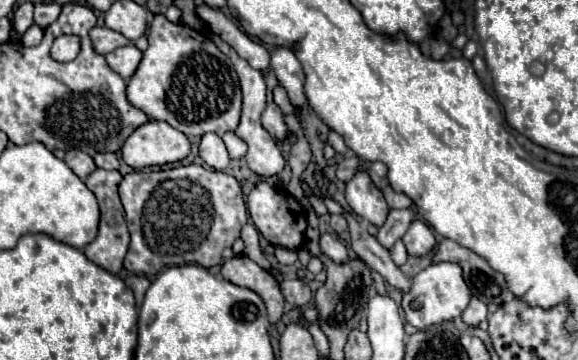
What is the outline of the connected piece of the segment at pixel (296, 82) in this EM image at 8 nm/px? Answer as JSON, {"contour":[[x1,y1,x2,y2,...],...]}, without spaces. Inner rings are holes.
{"contour":[[277,46,275,52,271,54,271,68,273,68,277,80,287,90,291,102,297,108,301,108,307,102,305,100,305,92,303,92,305,74,303,74,301,62,293,54,293,50,291,48,283,48,283,46]]}

